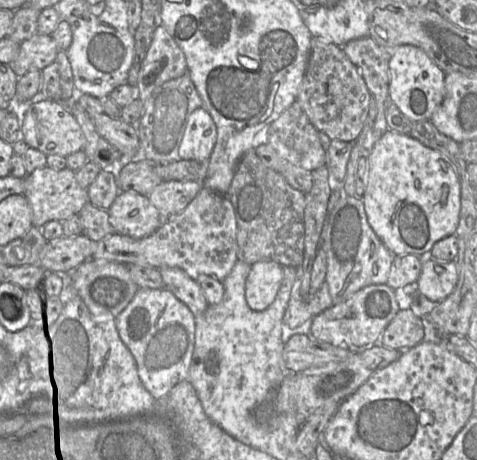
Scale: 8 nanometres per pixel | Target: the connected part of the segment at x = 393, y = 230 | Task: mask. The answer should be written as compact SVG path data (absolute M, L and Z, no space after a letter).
M387 130L367 158L366 185L362 195L367 220L377 237L396 256L430 253L439 240L455 233L461 208L461 183L453 163L442 153L405 134Z

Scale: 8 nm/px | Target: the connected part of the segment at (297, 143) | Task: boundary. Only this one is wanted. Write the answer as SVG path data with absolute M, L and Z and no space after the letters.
M296 101L268 126L266 143L273 148L280 158L309 172L326 164L327 149L322 145L320 132L312 125Z

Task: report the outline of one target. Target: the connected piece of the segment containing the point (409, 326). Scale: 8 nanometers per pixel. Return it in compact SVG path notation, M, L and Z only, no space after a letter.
M412 309L400 310L376 344L396 350L408 350L425 339L421 317Z

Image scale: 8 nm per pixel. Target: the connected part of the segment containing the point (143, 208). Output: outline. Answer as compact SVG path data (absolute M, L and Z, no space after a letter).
M135 191L120 192L107 211L115 233L135 239L147 237L163 222L148 196Z

